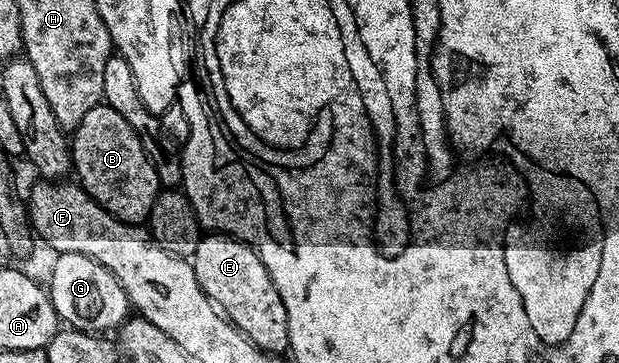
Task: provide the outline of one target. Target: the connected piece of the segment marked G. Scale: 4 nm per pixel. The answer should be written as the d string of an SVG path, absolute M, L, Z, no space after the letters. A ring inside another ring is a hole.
M60 253L53 263L47 290L62 324L90 333L113 333L130 318L131 308L123 285L111 273L103 269L99 261L83 257L83 253ZM110 331L110 332L109 332Z

